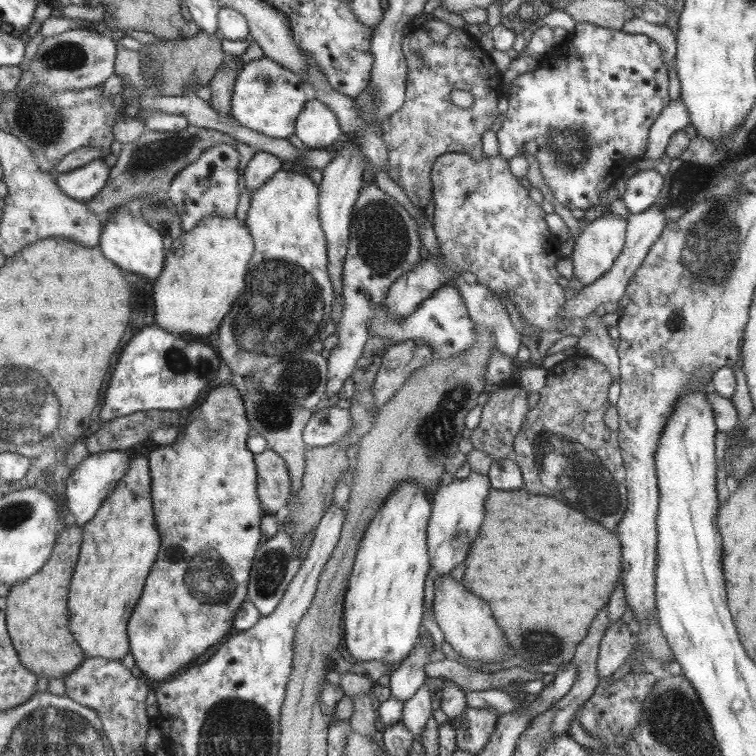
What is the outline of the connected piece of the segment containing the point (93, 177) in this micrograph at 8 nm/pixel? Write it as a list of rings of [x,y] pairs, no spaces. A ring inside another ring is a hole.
[[[103,159],[94,160],[83,168],[75,169],[56,176],[61,190],[71,198],[79,201],[90,201],[95,198],[105,186],[109,168]]]

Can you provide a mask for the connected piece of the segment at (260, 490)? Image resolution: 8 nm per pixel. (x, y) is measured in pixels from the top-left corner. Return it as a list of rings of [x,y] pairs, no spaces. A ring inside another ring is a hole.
[[[268,447],[261,453],[255,453],[253,460],[257,465],[257,494],[265,506],[265,512],[275,513],[283,508],[292,494],[292,481],[287,464]]]

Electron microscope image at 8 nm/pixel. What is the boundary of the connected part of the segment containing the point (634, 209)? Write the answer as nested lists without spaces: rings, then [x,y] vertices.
[[[653,169],[637,171],[625,183],[622,202],[628,212],[637,214],[654,204],[664,178]]]

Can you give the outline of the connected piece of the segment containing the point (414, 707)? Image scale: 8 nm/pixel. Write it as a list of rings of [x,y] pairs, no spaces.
[[[423,683],[413,693],[413,696],[404,702],[401,723],[414,736],[419,735],[425,727],[428,718],[431,718],[431,695],[429,688]]]

